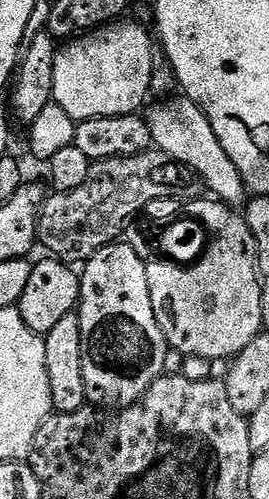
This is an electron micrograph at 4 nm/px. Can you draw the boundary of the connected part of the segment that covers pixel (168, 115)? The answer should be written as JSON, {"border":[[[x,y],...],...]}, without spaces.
{"border":[[[173,96],[153,105],[155,106],[149,106],[145,112],[152,145],[168,156],[170,161],[184,169],[193,170],[209,188],[208,193],[220,203],[228,204],[236,210],[242,209],[248,201],[249,193],[243,179],[237,174],[236,167],[229,162],[229,156],[222,149],[204,112],[184,96]]]}

